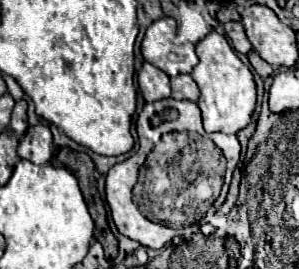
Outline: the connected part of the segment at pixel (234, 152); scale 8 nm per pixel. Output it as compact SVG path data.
M215 133L215 145L223 151L223 155L227 159L227 179L229 179L231 173L233 173L233 169L239 163L239 157L241 157L241 145L237 141L237 135Z

